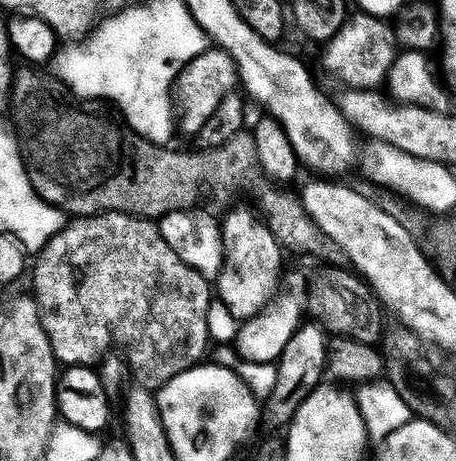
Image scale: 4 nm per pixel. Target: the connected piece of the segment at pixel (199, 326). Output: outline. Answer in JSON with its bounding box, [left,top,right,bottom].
[32,214,215,392]

